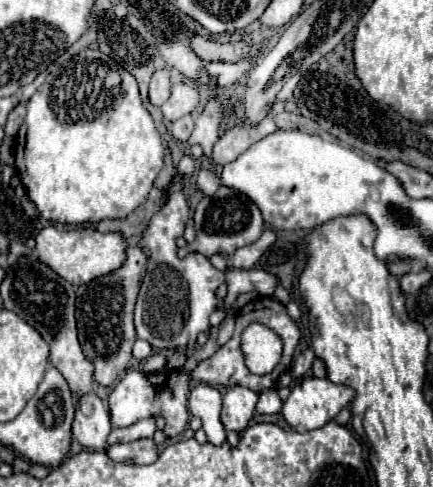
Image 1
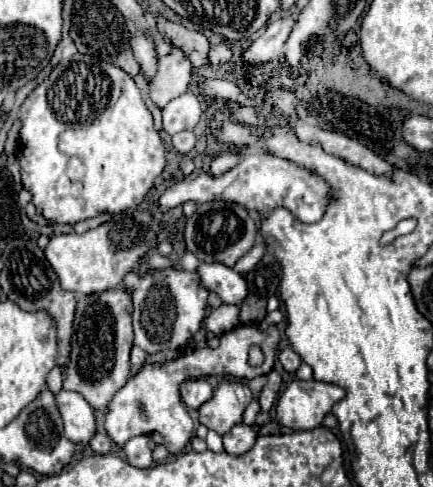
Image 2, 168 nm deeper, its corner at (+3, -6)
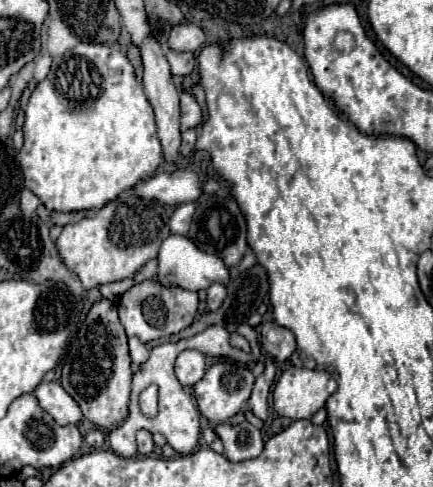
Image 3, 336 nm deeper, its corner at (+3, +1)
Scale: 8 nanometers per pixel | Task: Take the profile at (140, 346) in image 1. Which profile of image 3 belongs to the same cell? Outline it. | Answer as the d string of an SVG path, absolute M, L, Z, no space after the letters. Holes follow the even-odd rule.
M131 337L131 339L129 339L129 353L131 353L131 361L133 361L135 365L141 365L141 363L147 361L147 357L149 357L147 347L145 347L137 337Z

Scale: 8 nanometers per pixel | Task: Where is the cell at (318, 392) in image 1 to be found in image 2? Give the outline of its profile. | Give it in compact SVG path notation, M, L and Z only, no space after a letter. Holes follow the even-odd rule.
M293 380L277 400L277 422L291 430L313 430L343 396L345 390L335 384Z

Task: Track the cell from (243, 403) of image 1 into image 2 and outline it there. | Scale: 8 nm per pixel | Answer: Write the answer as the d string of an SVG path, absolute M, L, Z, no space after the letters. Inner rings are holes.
M241 380L221 382L213 390L213 396L199 406L199 422L209 430L217 432L219 436L223 436L235 424L241 422L243 410L251 400L253 394L247 382Z

